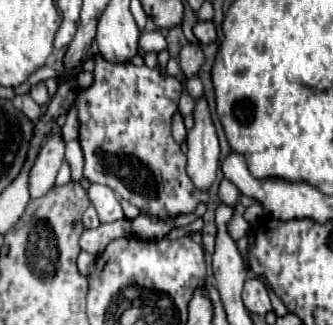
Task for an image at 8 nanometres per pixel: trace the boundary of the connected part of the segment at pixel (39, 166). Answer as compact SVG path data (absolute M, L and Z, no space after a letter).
M54 134L40 148L34 166L30 168L30 178L28 178L30 198L44 196L54 186L62 162L64 162L64 140L62 136Z

